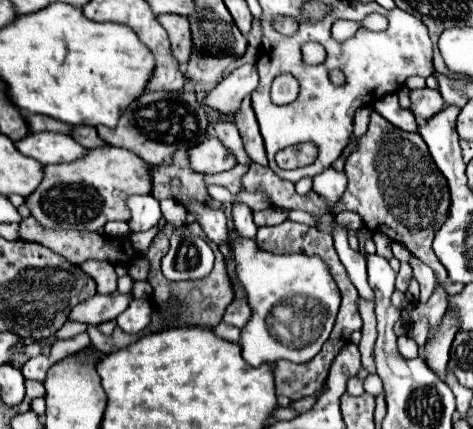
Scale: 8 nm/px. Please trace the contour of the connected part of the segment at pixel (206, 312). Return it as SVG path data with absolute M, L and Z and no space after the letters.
M170 226L158 234L150 246L150 250L146 252L146 258L150 260L150 286L154 288L152 292L152 302L156 306L166 306L168 300L176 300L178 306L174 306L174 314L176 314L176 320L180 324L198 324L198 326L206 326L206 328L214 328L222 322L222 316L224 316L224 310L226 306L234 300L234 290L232 290L232 282L228 278L228 272L226 272L226 264L224 264L224 258L220 254L220 250L216 248L214 254L216 254L216 264L214 264L214 270L212 274L208 274L206 278L202 280L188 280L188 282L170 282L162 276L162 270L160 270L160 260L164 258L164 254L168 252L168 238L170 238Z

